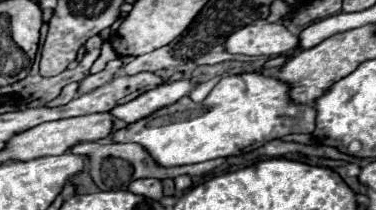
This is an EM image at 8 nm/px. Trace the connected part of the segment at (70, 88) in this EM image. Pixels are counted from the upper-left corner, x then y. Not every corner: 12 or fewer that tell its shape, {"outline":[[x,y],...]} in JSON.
{"outline":[[78,82],[66,85],[48,107],[66,105],[78,97]]}

